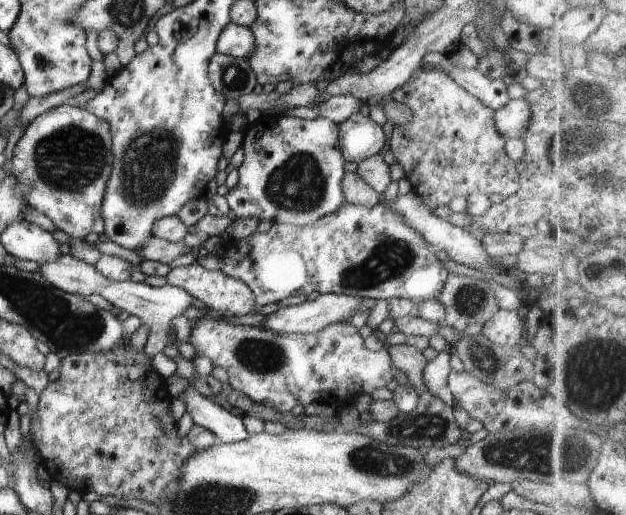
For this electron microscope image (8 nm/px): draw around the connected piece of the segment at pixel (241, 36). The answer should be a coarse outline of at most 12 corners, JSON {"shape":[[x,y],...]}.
{"shape":[[232,22],[222,29],[216,50],[247,58],[254,50],[252,31]]}

